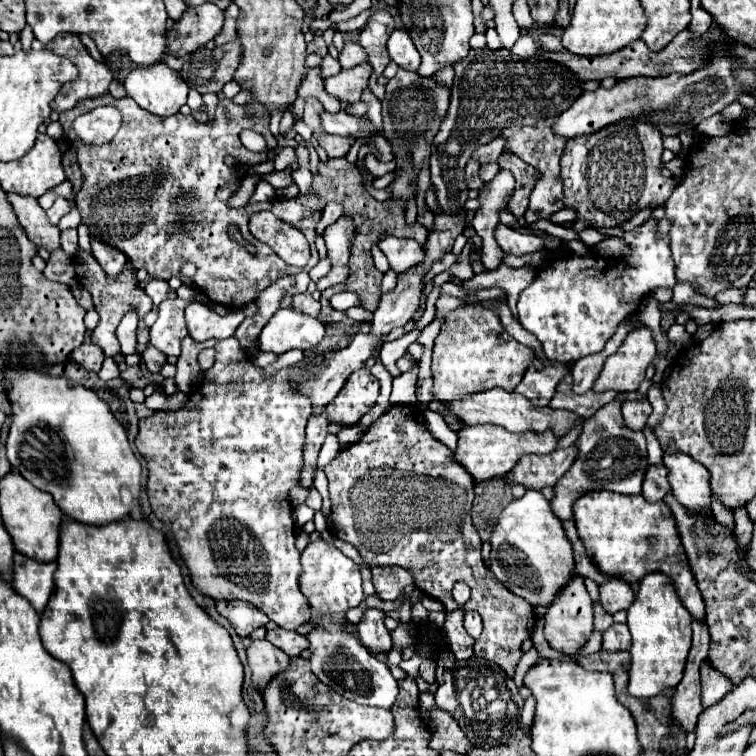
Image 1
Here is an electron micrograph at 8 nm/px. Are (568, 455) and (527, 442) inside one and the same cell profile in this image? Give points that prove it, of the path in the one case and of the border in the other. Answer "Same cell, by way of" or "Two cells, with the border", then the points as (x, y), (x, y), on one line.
Two cells, with the border (504, 478), (515, 467), (521, 456), (550, 454), (558, 449)

